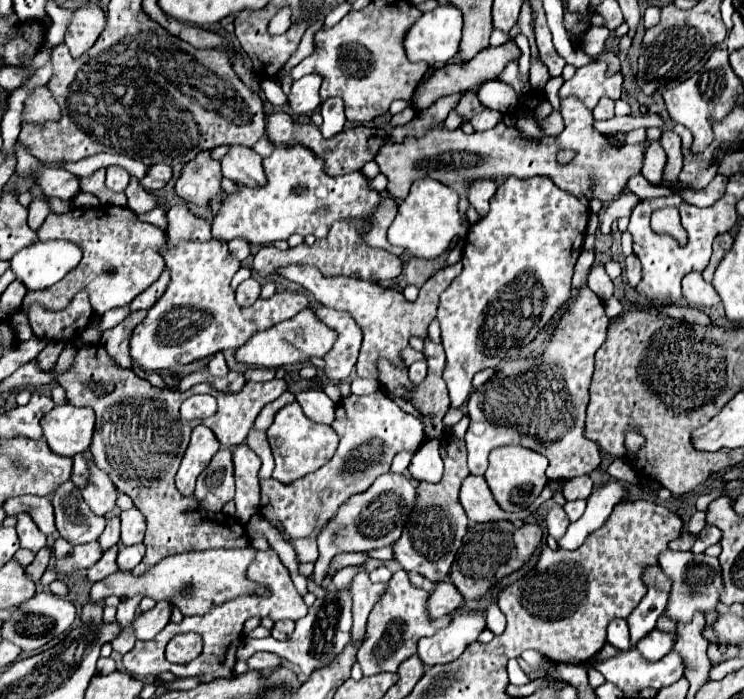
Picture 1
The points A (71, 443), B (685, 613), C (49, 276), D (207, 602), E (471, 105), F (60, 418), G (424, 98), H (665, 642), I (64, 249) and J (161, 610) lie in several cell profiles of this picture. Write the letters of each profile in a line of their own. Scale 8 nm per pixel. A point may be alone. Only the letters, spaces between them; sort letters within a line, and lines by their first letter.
A F
B
C I
D
E
G
H
J

